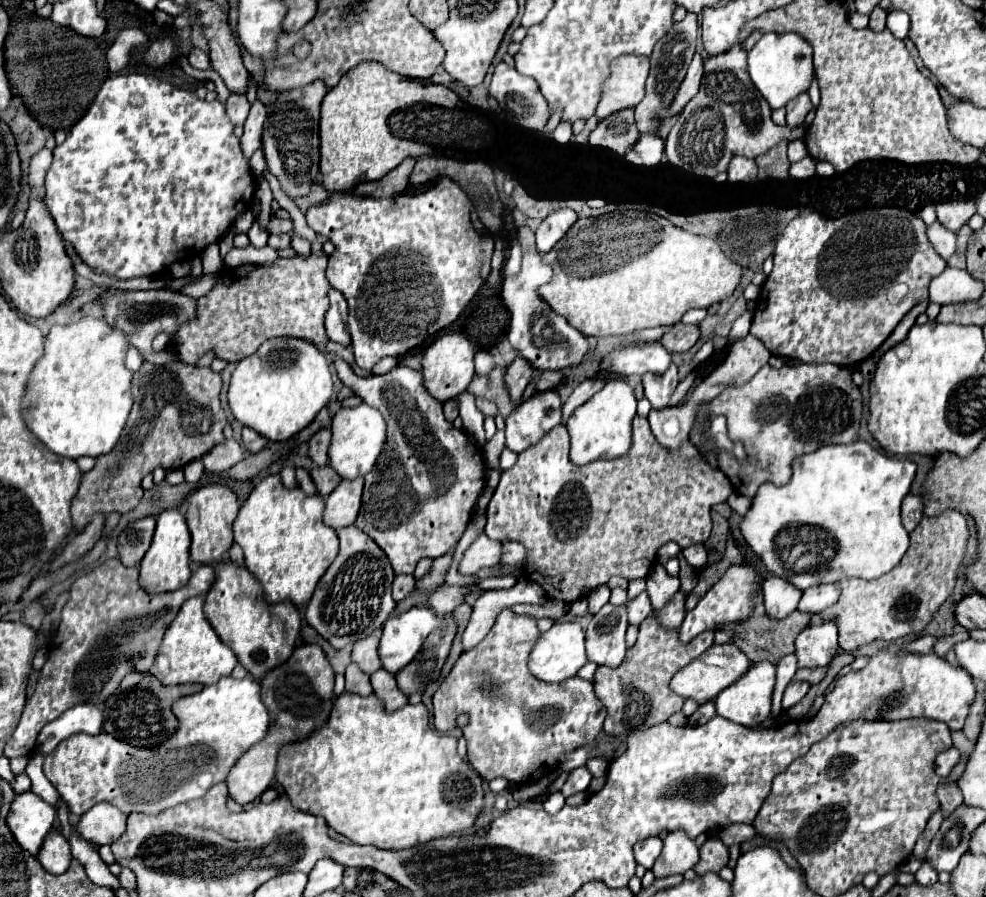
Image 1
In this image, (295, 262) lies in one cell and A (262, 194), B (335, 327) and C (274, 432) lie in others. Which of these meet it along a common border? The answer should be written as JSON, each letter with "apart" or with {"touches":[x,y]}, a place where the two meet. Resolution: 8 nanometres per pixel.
{"A":"apart","B":{"touches":[326,313]},"C":{"touches":[285,336]}}

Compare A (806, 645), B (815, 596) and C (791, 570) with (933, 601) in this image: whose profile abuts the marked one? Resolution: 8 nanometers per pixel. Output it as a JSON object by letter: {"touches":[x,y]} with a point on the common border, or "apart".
{"A":{"touches":[837,633]},"B":{"touches":[832,603]},"C":{"touches":[883,574]}}

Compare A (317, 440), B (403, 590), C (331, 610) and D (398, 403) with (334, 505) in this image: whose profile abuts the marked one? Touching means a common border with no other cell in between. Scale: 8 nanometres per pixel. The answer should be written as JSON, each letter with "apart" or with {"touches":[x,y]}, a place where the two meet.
{"A":"apart","B":"apart","C":{"touches":[345,527]},"D":{"touches":[361,499]}}

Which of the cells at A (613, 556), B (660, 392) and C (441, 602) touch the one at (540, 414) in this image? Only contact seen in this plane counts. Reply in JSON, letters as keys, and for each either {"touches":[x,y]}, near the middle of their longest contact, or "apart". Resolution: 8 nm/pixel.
{"A":{"touches":[540,439]},"B":"apart","C":"apart"}

